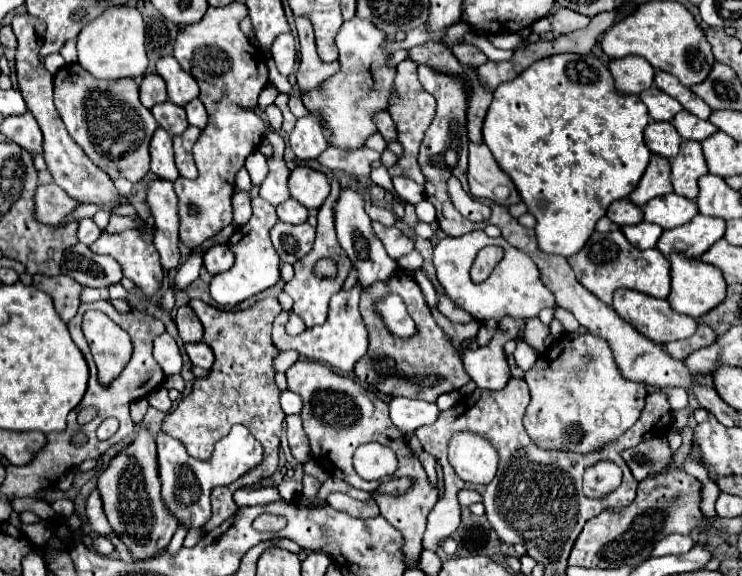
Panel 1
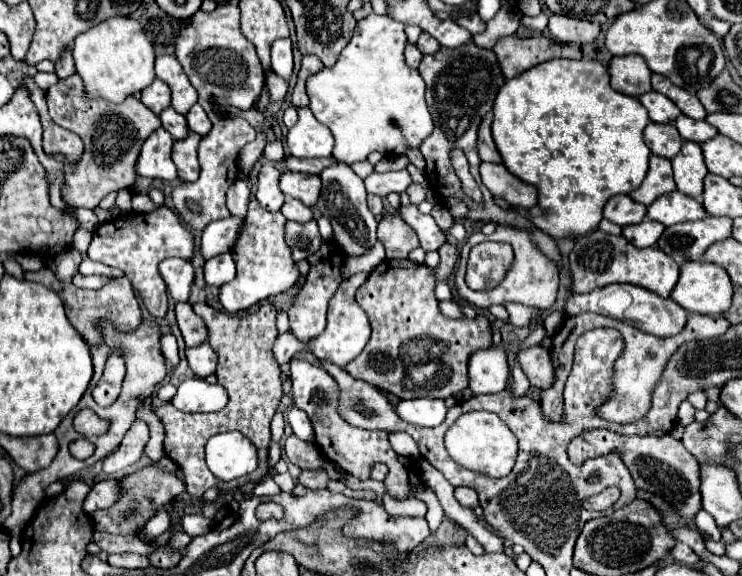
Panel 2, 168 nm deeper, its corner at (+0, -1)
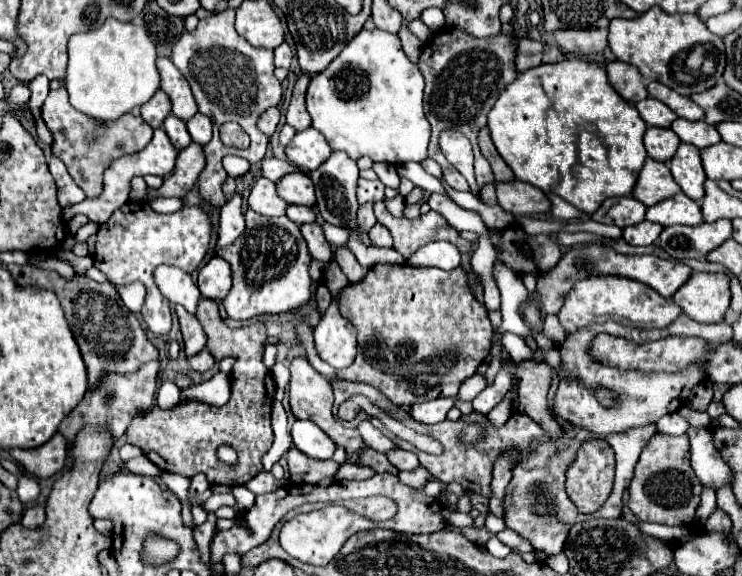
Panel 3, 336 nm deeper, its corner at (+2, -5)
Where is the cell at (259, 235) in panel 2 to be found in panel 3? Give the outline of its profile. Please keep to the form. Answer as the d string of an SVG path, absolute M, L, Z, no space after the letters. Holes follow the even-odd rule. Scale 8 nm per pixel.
M254 210L246 212L246 232L232 246L218 252L232 266L234 284L222 300L226 314L232 320L250 320L260 314L278 314L298 308L308 302L312 294L312 280L308 276L308 248L300 234L300 226L288 216L266 218Z

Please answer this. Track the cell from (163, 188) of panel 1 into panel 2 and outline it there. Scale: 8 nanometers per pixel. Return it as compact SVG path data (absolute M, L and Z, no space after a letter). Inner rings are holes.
M168 258L168 260L160 262L158 272L160 272L170 296L176 302L188 302L190 290L194 284L192 264L186 260L180 260L180 258Z

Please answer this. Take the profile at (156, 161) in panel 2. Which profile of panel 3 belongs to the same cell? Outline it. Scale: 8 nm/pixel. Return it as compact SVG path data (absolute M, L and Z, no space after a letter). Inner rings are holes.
M156 128L156 130L154 130L154 138L150 140L150 144L148 144L144 150L140 150L140 152L136 152L136 154L130 154L130 156L122 156L120 160L116 160L116 162L112 162L112 164L108 166L108 170L104 172L104 192L102 192L102 196L92 198L92 200L86 198L86 200L82 200L80 204L64 210L64 220L70 220L74 214L82 212L82 214L86 214L92 222L104 224L104 222L128 200L128 184L130 184L132 176L146 176L146 174L142 174L142 172L160 172L160 174L156 174L156 176L166 178L166 176L172 172L172 168L174 168L174 160L176 160L176 148L172 146L172 142L170 142L170 138L166 136L166 132L164 132L162 128Z

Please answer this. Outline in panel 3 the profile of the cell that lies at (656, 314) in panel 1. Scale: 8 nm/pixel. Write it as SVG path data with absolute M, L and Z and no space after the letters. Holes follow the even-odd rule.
M592 276L592 278L580 280L574 284L572 292L568 294L568 298L564 302L564 308L558 312L558 318L560 318L560 324L564 326L564 330L568 334L572 334L582 326L588 326L592 322L604 322L606 318L616 318L618 322L632 326L632 328L640 328L640 330L666 328L680 314L682 314L682 310L674 302L668 302L656 290L652 290L640 282L620 278L620 276L604 276L604 278Z

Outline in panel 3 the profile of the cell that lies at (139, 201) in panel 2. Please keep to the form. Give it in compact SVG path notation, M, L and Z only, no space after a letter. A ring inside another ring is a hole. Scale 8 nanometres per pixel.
M152 198L146 202L154 212L160 212L160 214L170 214L170 212L176 212L182 208L182 200L180 198Z

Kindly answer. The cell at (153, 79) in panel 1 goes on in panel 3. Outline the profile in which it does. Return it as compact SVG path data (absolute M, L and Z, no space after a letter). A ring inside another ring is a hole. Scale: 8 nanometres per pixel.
M158 90L142 108L140 108L140 116L152 126L152 128L160 128L164 118L170 114L170 98L166 92Z

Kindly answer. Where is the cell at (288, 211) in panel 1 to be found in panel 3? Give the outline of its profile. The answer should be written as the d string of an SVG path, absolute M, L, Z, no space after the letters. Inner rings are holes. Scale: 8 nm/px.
M288 206L286 208L286 216L290 220L294 220L296 224L306 224L306 222L314 222L316 220L314 208L310 208L310 206Z

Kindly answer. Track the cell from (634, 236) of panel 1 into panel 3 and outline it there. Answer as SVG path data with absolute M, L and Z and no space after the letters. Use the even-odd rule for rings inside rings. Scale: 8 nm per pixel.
M644 220L638 226L624 228L624 234L622 236L632 246L650 246L650 244L654 244L658 240L660 232L662 232L662 226L660 224L654 224L654 222Z

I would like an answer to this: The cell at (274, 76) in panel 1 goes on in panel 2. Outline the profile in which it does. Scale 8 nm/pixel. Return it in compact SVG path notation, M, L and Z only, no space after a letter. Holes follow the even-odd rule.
M310 108L298 110L298 122L294 128L288 130L288 150L296 158L326 158L332 156L334 138L330 130L320 124Z

